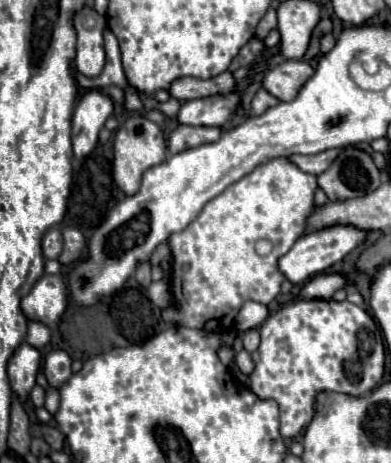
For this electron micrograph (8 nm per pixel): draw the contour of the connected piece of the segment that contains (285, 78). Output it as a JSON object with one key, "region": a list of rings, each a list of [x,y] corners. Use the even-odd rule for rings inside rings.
{"region":[[[286,60],[274,68],[270,68],[262,80],[262,88],[266,88],[278,100],[294,100],[298,88],[314,74],[312,66],[304,60]]]}

